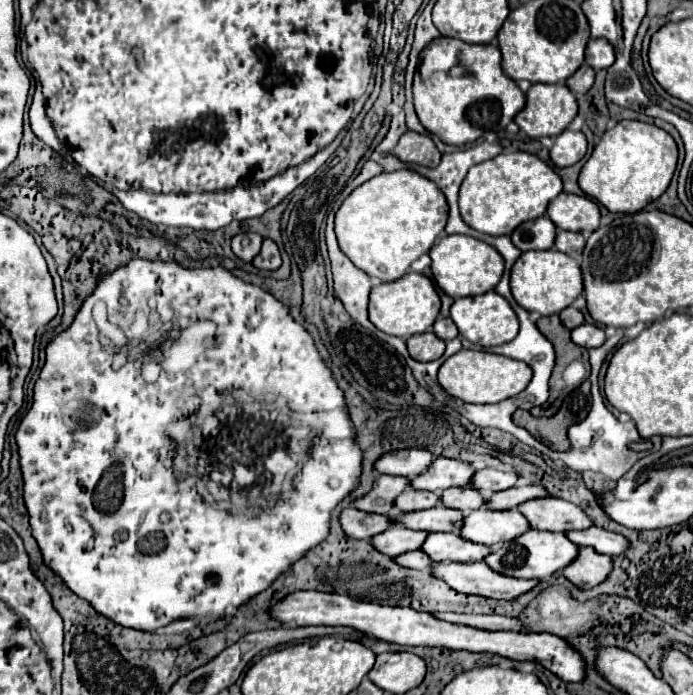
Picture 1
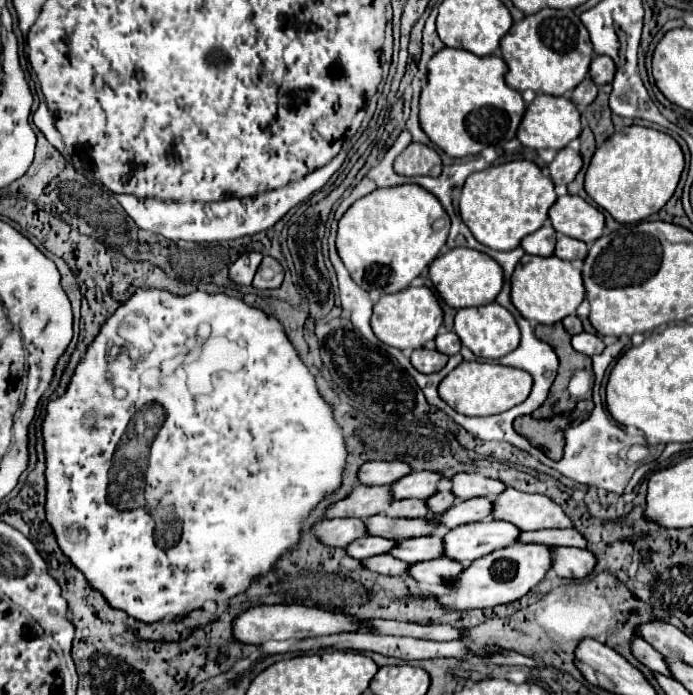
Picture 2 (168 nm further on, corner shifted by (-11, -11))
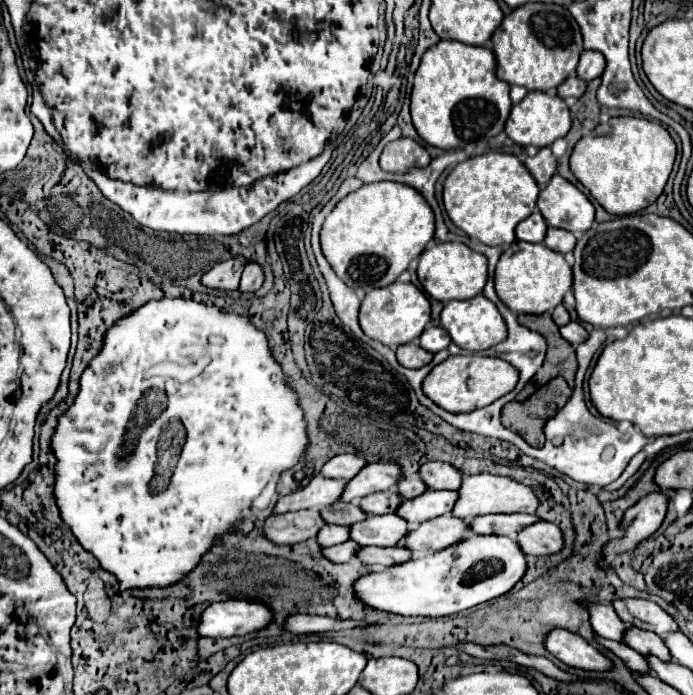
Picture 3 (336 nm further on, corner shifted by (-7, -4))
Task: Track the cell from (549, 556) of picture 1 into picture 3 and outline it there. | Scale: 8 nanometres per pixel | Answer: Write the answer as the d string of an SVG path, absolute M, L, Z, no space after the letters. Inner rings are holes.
M471 534L467 540L445 548L443 552L435 556L425 556L417 560L409 560L407 564L393 566L391 570L383 572L369 572L357 582L357 596L371 608L377 610L387 610L393 614L401 616L429 616L429 618L439 618L439 616L449 616L463 612L467 608L473 608L477 604L489 602L493 598L499 598L507 594L527 572L527 560L523 550L513 538L507 536L477 536Z

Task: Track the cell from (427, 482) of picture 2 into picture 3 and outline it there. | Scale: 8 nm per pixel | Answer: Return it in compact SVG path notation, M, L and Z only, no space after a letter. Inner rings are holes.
M395 462L367 464L367 468L359 472L359 476L347 482L347 492L343 492L343 502L351 502L355 498L363 498L373 492L395 488L401 478L403 478L403 470Z

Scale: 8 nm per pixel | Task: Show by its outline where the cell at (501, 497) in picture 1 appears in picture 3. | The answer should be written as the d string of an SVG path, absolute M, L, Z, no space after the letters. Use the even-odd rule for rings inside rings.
M427 490L423 496L417 496L413 500L405 500L399 506L399 516L403 516L411 528L417 528L419 524L433 520L443 514L451 514L453 506L459 500L459 492L449 490Z

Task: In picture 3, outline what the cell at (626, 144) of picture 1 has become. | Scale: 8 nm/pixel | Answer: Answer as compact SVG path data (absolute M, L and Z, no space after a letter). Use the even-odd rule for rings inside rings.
M619 116L607 124L599 124L583 136L571 154L571 172L589 190L589 194L613 216L635 214L651 206L663 192L677 148L669 132L651 120Z

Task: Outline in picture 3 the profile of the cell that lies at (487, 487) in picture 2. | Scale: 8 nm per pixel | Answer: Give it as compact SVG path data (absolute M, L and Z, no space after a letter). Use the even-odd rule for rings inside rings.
M425 462L419 470L425 484L433 490L455 490L461 488L463 470L447 464L447 462Z

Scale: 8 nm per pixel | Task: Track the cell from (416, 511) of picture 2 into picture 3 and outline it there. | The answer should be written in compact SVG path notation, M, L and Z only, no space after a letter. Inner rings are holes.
M385 490L385 492L375 492L373 496L365 496L361 500L361 508L367 514L391 514L401 506L403 498L399 496L399 490Z

